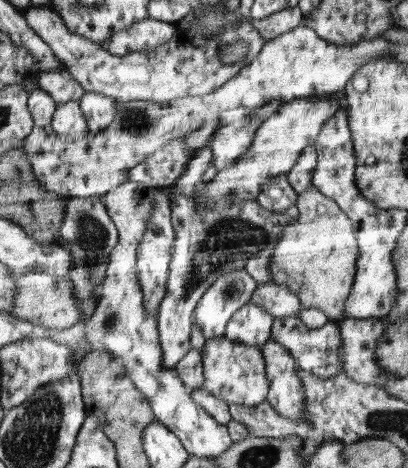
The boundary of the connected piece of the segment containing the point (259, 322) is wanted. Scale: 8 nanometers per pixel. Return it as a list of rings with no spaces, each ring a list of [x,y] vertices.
[[[251,301],[226,325],[224,336],[231,341],[261,348],[270,341],[274,318]]]

